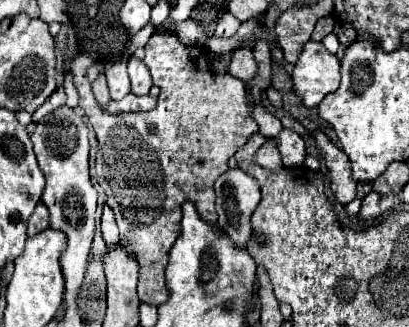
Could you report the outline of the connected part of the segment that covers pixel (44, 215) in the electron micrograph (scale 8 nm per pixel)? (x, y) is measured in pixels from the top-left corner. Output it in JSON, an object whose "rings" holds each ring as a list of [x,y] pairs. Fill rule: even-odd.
{"rings":[[[39,202],[35,212],[31,214],[31,218],[27,222],[27,234],[35,236],[35,234],[39,234],[39,232],[43,232],[47,228],[49,228],[49,210]]]}

